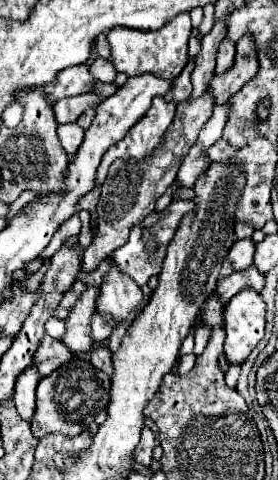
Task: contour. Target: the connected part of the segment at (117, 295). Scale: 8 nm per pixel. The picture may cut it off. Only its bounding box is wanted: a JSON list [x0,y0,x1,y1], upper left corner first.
[97,266,141,330]

